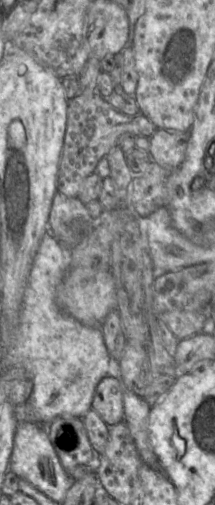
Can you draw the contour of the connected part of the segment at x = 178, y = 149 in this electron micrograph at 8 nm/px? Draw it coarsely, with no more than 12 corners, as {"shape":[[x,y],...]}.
{"shape":[[158,128],[151,159],[177,168],[185,159],[189,131]]}

